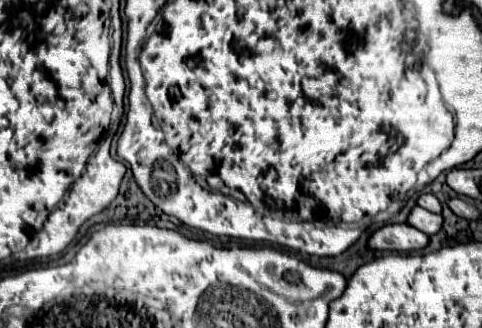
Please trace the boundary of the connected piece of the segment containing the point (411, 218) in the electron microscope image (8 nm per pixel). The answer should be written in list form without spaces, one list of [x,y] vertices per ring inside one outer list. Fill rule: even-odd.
[[[416,205],[416,207],[410,211],[406,223],[412,225],[412,227],[416,227],[418,231],[422,231],[422,233],[426,233],[426,235],[434,235],[436,229],[442,227],[442,215],[430,213],[430,211],[426,211],[426,209],[422,209],[422,207]]]

